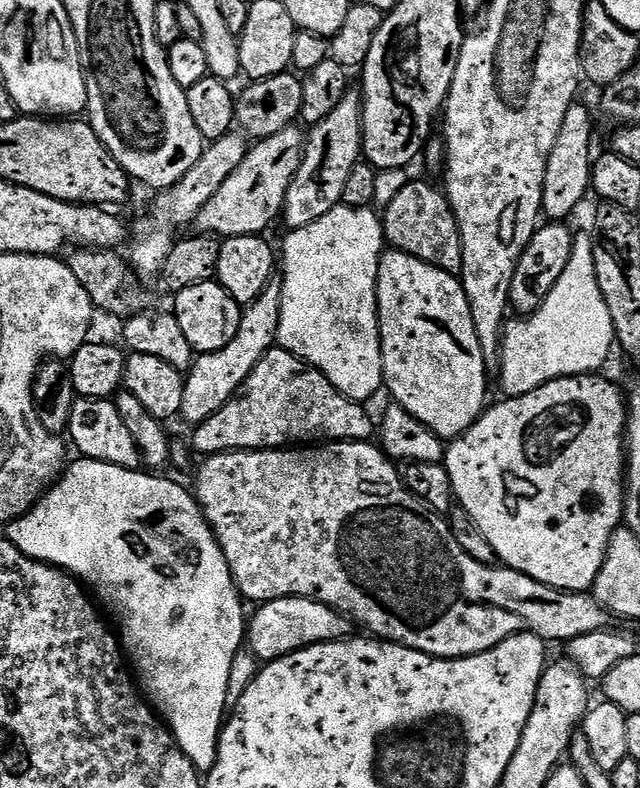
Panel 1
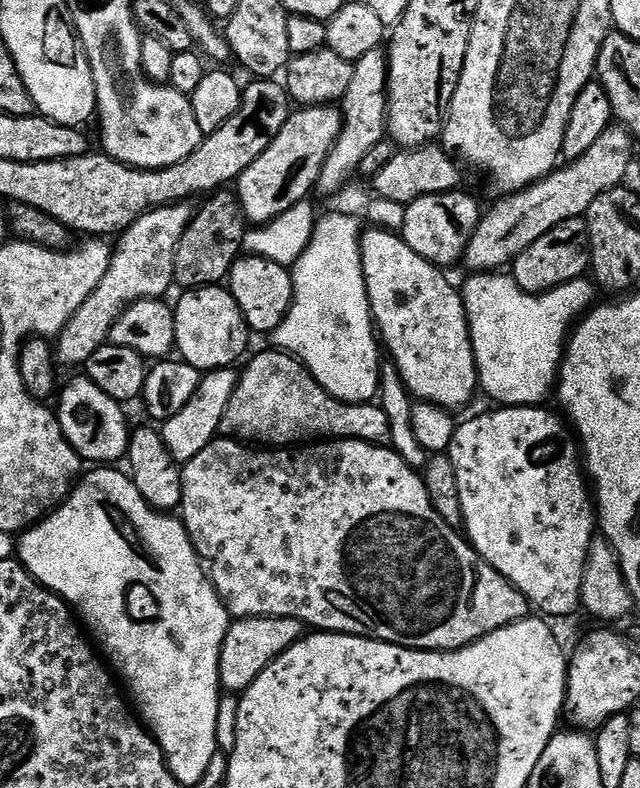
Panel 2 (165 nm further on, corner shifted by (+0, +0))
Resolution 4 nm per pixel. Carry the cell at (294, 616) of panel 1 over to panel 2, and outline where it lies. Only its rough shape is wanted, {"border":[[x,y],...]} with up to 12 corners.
{"border":[[294,618],[233,619],[220,686],[242,694],[306,626]]}

